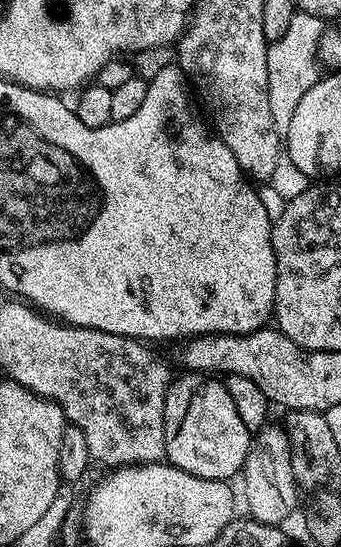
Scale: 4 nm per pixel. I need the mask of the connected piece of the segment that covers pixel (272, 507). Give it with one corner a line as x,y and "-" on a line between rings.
265,425
252,437
251,447
241,471
242,478
243,494
247,497
247,506
251,509
249,514
254,521
264,522
267,526
279,526
294,512
295,505
297,510
301,491
295,485
291,445
282,425

